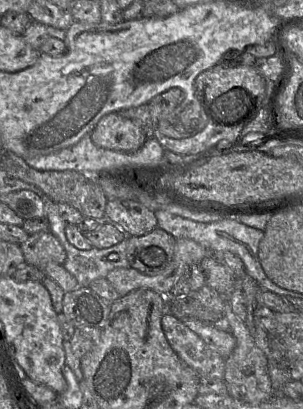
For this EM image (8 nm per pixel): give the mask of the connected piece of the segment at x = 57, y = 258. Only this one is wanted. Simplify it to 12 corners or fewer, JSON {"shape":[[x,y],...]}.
{"shape":[[51,231],[20,244],[25,262],[41,270],[64,265],[64,247]]}

